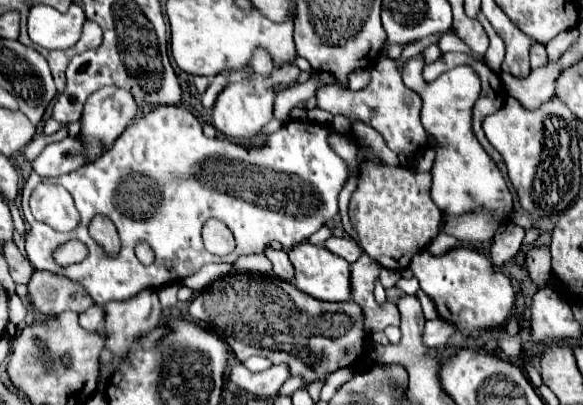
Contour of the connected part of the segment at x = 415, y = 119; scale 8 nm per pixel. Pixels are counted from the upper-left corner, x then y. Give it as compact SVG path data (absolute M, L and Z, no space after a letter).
M379 57L371 69L371 83L361 91L349 91L339 85L319 85L315 91L315 97L317 97L319 109L325 109L333 115L343 113L351 121L359 119L371 125L373 129L377 129L387 141L387 145L391 147L391 151L395 153L419 153L421 149L427 147L425 145L427 135L419 119L421 99L419 95L415 95L415 91L405 87L405 83L401 81L401 71L395 59Z

